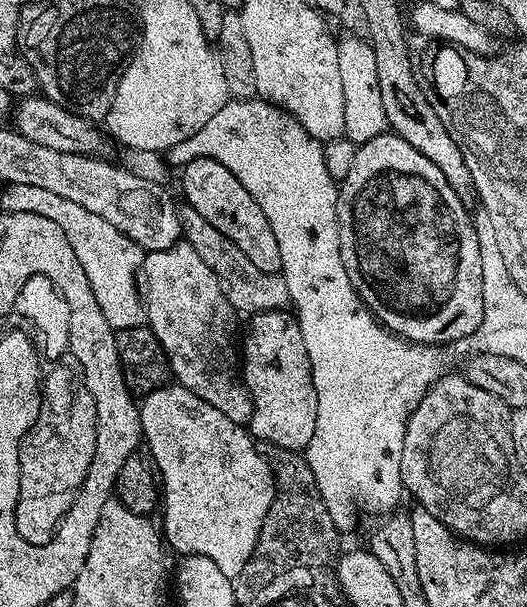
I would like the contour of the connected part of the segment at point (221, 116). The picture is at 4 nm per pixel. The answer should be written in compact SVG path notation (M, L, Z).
M231 99L226 102L224 107L220 107L220 111L216 111L216 115L212 115L212 119L208 119L208 123L204 123L204 127L200 127L200 131L196 131L196 135L184 139L184 143L176 143L176 147L165 150L164 153L166 164L174 171L181 170L183 165L192 163L194 157L211 157L216 159L216 163L224 163L224 167L228 167L228 171L232 171L232 175L236 175L236 179L240 179L240 183L244 183L244 191L248 191L248 195L252 195L252 199L256 199L256 203L260 203L260 211L264 211L264 219L268 219L268 227L272 227L272 235L276 235L276 247L280 247L280 263L282 264L280 272L286 280L290 305L298 318L298 326L302 332L304 347L308 351L312 383L316 387L316 430L313 431L312 441L309 443L308 448L304 450L304 456L310 468L312 468L317 487L320 489L321 498L325 501L325 507L328 508L328 513L332 516L334 525L340 531L346 531L355 523L358 513L362 511L382 513L381 515L393 512L398 507L396 505L401 497L404 497L400 457L403 454L404 431L406 430L407 419L427 392L425 389L422 389L423 393L414 393L414 389L390 389L390 385L394 385L394 381L390 381L390 377L398 377L398 373L410 373L410 369L406 369L406 365L410 365L410 361L406 361L406 357L402 357L402 369L398 369L398 365L394 365L394 361L398 361L398 357L394 357L394 353L398 353L398 349L394 349L394 345L400 344L403 338L391 333L367 309L365 303L359 299L358 292L352 287L352 283L346 274L344 259L340 255L338 183L328 171L323 142L310 135L291 113L273 103L269 103L265 99Z

